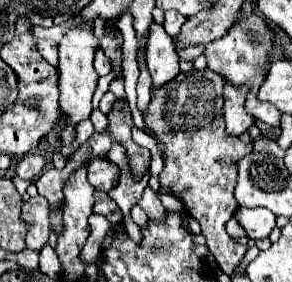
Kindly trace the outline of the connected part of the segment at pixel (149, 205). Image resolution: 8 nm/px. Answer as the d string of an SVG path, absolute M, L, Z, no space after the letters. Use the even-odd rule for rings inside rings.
M147 186L145 188L145 192L143 192L143 198L139 200L139 206L147 212L147 216L149 216L149 220L151 222L157 222L157 224L163 224L163 220L167 218L167 212L165 212L165 208L163 208L163 204L161 204L161 200L157 198L157 194Z

